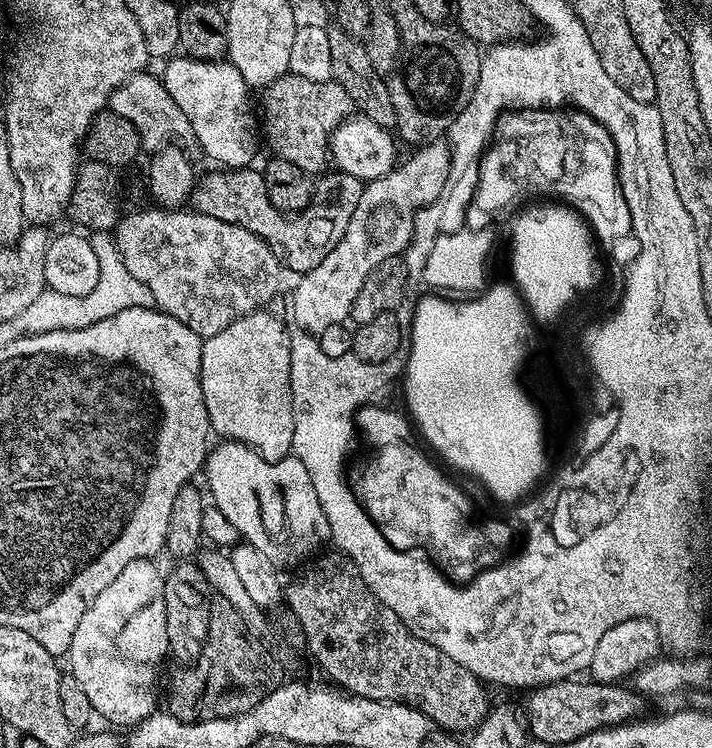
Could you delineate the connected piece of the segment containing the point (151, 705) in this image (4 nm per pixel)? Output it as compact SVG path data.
M151 559L135 560L94 598L94 602L82 614L78 630L74 630L74 642L68 647L66 661L70 674L86 690L97 717L105 716L112 724L137 726L152 712L157 711L156 679L160 676L160 663L169 655L166 638L166 598L164 576L155 568Z

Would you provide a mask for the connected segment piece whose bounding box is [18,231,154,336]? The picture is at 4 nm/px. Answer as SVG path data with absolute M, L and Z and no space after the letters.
M95 231L91 233L90 239L94 253L98 256L98 267L101 271L98 274L98 282L95 283L94 290L90 294L86 294L85 297L68 297L46 290L30 306L27 306L26 310L18 313L18 326L24 328L24 336L37 336L54 330L82 330L86 326L94 326L94 322L102 322L102 318L110 318L122 310L153 307L154 294L150 294L150 290L146 290L146 286L142 286L142 282L138 282L138 278L134 278L134 274L130 274L130 270L126 270L126 262L122 262L122 254L116 248L115 239L107 232Z

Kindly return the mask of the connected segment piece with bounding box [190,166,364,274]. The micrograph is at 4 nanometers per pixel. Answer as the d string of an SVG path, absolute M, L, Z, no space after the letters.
M250 166L224 168L206 173L201 180L199 177L190 197L191 211L201 212L210 218L222 218L222 222L230 222L234 226L242 226L262 238L287 271L290 269L295 274L309 272L342 240L358 199L361 198L363 181L341 172L323 175L320 178L323 179L315 183L311 203L300 213L287 218L270 202L263 173L254 169Z

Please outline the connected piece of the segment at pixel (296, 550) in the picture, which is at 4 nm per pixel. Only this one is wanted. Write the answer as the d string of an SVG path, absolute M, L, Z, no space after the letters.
M224 440L217 448L215 445L209 451L202 476L208 479L207 495L211 503L215 504L237 528L243 543L254 546L258 554L266 554L271 564L299 565L307 561L320 548L318 546L323 540L329 539L326 510L322 510L322 502L318 502L318 494L314 494L314 482L310 482L310 474L306 471L306 466L302 466L302 462L296 456L289 454L271 464L269 460L263 460L253 448L247 448L237 440Z

